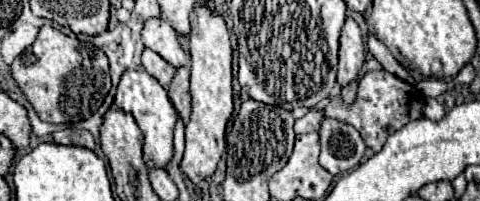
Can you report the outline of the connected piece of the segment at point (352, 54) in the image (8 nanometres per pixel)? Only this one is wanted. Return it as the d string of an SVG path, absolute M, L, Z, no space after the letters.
M347 17L343 29L341 29L341 37L339 37L339 73L337 73L337 83L339 85L347 85L349 81L353 81L365 61L365 41L361 35L359 25L355 23L353 17Z

